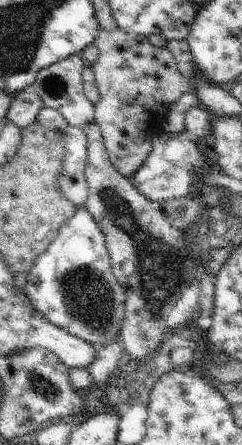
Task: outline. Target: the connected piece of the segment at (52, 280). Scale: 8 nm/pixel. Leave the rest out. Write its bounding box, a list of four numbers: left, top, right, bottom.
[23,205,124,345]

